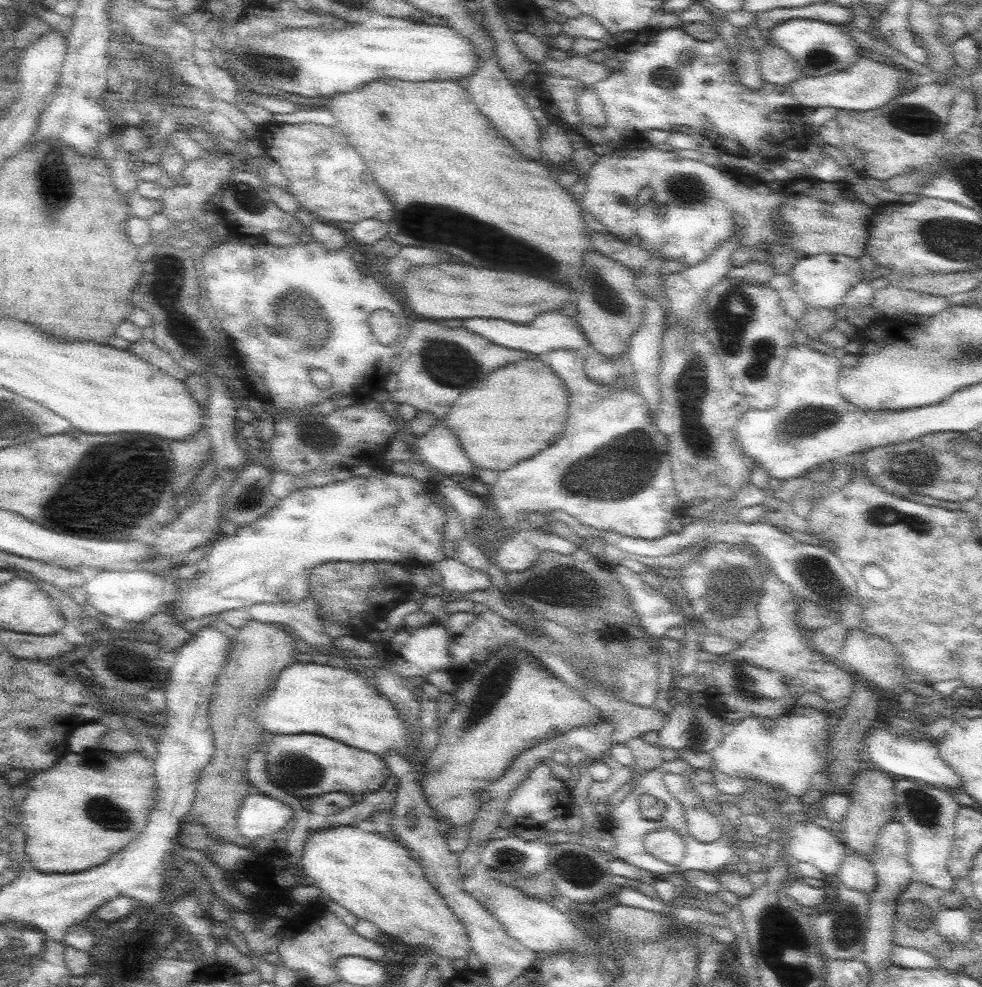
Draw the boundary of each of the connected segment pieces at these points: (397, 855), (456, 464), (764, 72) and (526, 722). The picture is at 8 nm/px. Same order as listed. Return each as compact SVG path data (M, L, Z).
M358 825L320 828L310 832L305 840L301 864L314 886L347 908L357 920L373 922L384 934L400 940L414 950L433 950L439 958L468 960L473 948L467 928L430 884L422 865L410 857L408 847L399 839L366 831Z
M440 420L426 434L420 438L416 438L413 444L415 451L422 457L422 460L431 464L440 474L454 477L458 476L458 474L469 476L474 473L475 464L471 462L466 451L462 448L461 442L458 440L458 435L453 433Z
M766 40L759 54L761 76L768 83L778 86L794 85L802 77L802 68L794 56L788 54L782 47L774 46L774 43Z
M511 642L490 654L486 663L470 675L470 679L459 683L452 694L456 697L456 704L444 723L436 748L427 758L421 785L435 818L444 819L454 827L472 824L481 810L482 790L495 783L521 752L573 728L605 720L601 710L580 696L578 690L570 688L558 675L544 667L534 654Z

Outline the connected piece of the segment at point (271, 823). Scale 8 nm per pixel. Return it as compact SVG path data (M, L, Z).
M259 790L249 793L238 812L237 825L248 842L258 836L276 834L293 819L295 813L286 802Z

